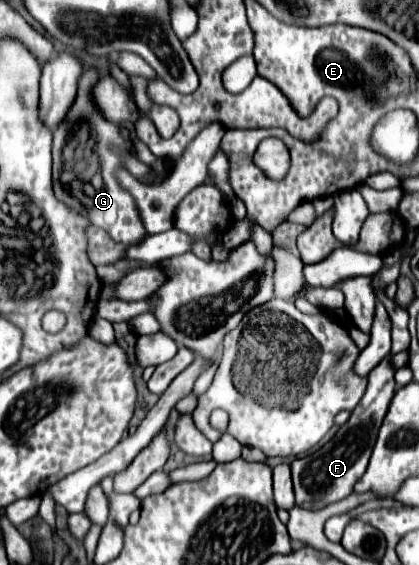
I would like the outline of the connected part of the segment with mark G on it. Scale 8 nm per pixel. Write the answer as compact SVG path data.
M87 67L79 77L79 89L73 105L53 131L53 191L61 203L87 217L91 225L105 229L113 241L133 245L143 241L147 231L135 199L119 185L115 177L115 171L123 167L125 157L131 155L131 149L121 135L121 127L117 123L109 123L103 111L95 107L95 83L99 83L99 71L95 67Z

